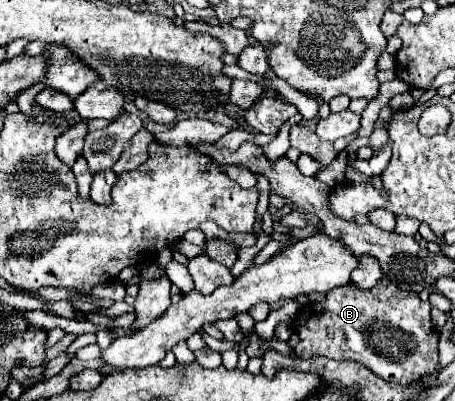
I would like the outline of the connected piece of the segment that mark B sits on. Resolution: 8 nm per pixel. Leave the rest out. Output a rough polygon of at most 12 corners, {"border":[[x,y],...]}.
{"border":[[385,277],[293,321],[301,359],[411,385],[439,367],[429,301]]}

